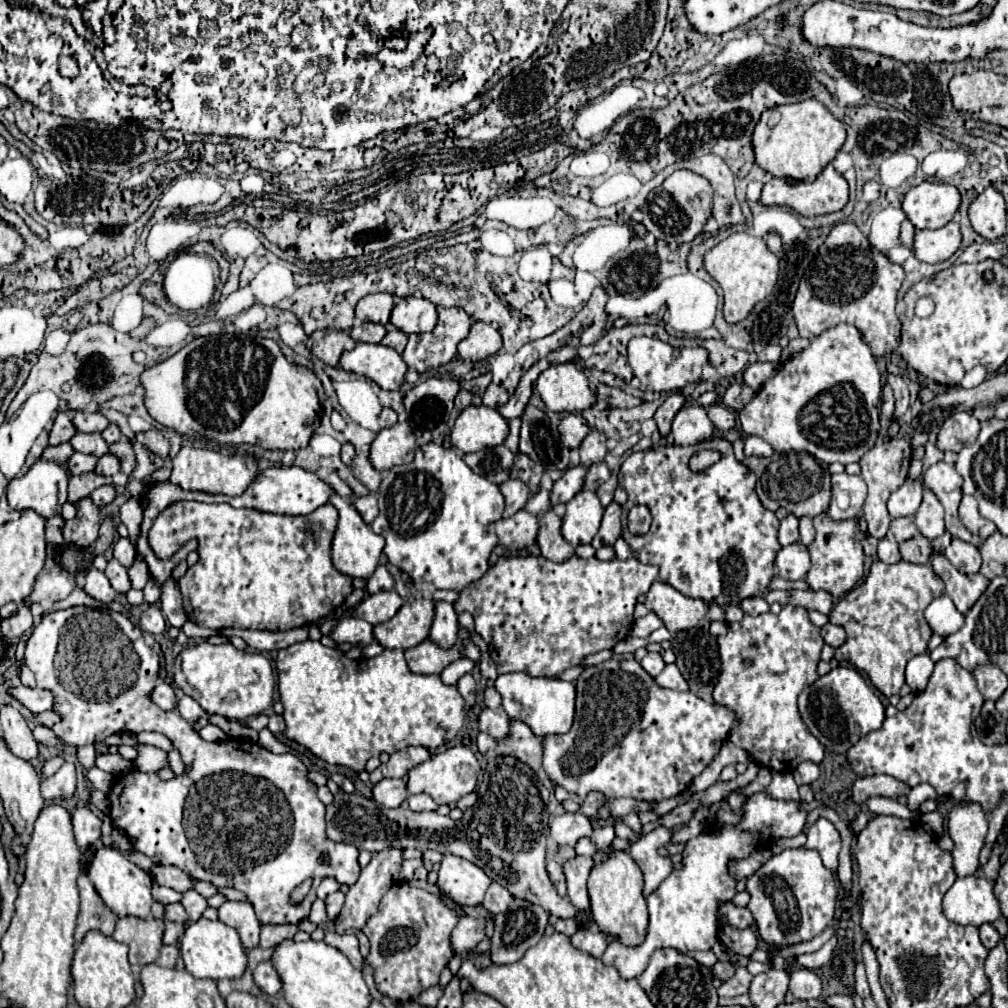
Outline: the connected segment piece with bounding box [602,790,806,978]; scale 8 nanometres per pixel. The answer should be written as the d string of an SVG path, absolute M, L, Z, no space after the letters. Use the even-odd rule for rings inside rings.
M766 790L748 796L740 808L740 822L712 822L708 832L702 830L696 838L688 840L682 850L682 868L672 870L672 874L646 898L650 924L644 942L638 946L626 946L614 938L608 944L602 962L616 966L624 978L636 978L648 966L652 952L658 948L674 948L680 952L710 950L718 940L718 902L732 900L736 896L736 878L728 870L730 862L740 862L756 848L772 846L780 838L798 836L804 828L804 822L806 812L796 800L774 800ZM766 832L772 832L772 836L766 836Z

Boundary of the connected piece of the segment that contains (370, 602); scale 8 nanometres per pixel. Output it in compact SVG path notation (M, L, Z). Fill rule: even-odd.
M384 590L384 592L372 594L366 600L362 600L358 604L358 608L354 610L354 616L362 618L370 624L380 624L380 622L390 620L402 604L404 604L404 600L398 596L398 592Z

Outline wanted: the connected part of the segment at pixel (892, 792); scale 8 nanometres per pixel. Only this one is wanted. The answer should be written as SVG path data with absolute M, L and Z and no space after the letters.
M874 774L874 776L860 776L854 782L852 798L856 804L862 804L870 796L886 796L886 798L898 798L902 794L908 794L910 786L904 782L886 776L886 774Z

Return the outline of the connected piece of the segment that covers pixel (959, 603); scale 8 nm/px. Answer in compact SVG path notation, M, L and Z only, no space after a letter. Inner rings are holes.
M932 552L930 566L942 578L946 594L952 598L956 610L962 614L970 612L970 608L976 604L976 600L982 596L984 588L988 586L988 578L984 578L982 574L972 574L972 576L960 574L940 552Z

